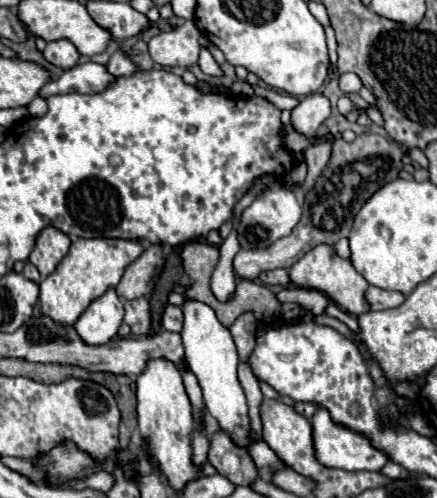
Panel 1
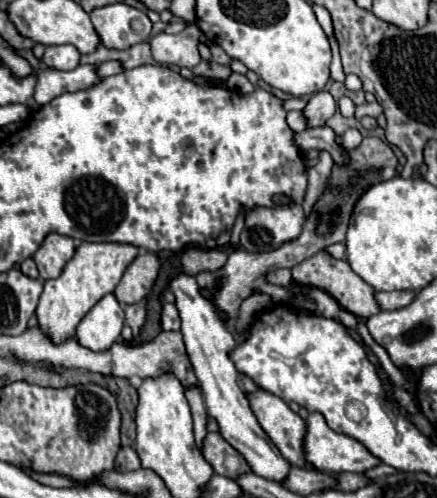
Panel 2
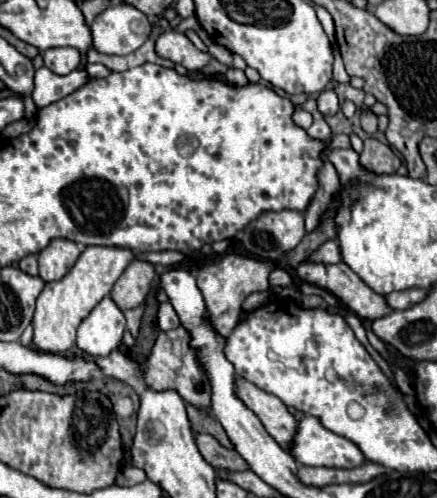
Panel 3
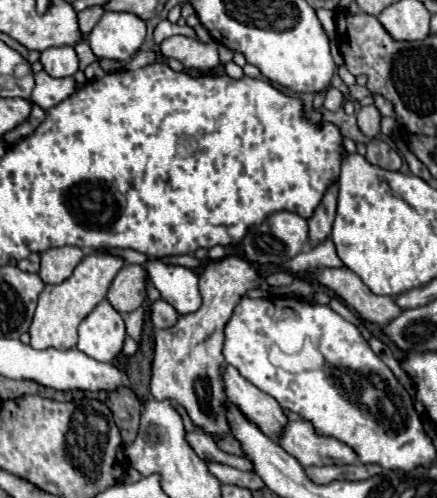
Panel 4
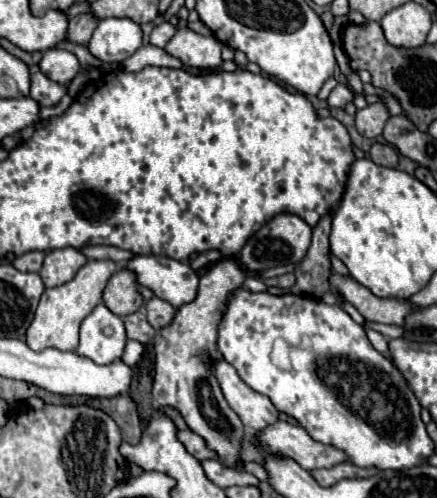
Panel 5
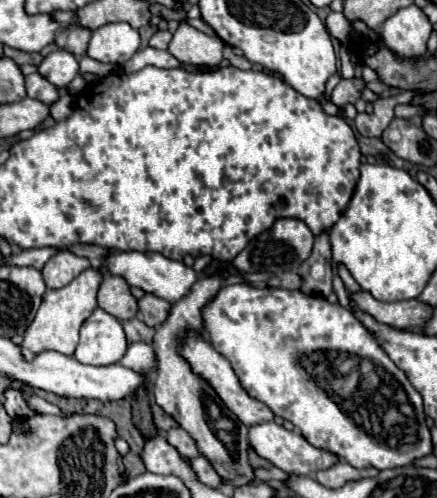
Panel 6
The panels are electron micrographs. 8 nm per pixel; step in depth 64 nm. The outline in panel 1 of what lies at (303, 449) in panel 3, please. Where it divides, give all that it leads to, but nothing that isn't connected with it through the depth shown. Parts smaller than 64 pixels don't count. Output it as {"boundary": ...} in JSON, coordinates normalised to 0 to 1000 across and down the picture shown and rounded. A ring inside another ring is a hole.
{"boundary":[[[732,819],[714,839],[714,884],[719,884],[719,916],[723,924],[746,936],[746,940],[783,940],[783,944],[801,944],[801,948],[819,948],[819,944],[870,944],[883,928],[888,916],[874,912],[870,904],[860,904],[842,880],[833,880],[828,871],[815,871],[787,855],[773,855],[755,843],[755,831]]]}

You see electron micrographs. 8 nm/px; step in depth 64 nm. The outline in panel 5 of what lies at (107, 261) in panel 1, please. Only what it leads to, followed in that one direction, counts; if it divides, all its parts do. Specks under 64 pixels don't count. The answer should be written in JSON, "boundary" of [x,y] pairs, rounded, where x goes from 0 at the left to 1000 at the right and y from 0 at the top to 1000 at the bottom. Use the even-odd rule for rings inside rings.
{"boundary":[[[206,522],[197,534],[178,542],[169,562],[128,574],[128,578],[105,578],[92,614],[82,622],[82,635],[59,663],[59,691],[73,703],[105,703],[105,699],[128,699],[142,707],[169,707],[178,695],[178,659],[188,643],[215,622],[215,614],[233,602],[233,582],[247,566],[247,558],[265,546],[265,530],[252,522]]]}

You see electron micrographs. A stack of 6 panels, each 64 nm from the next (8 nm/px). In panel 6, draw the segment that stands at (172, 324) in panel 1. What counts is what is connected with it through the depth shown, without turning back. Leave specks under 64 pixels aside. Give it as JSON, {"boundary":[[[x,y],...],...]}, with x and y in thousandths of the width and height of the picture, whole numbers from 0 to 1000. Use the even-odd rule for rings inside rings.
{"boundary":[[[330,590],[316,602],[316,618],[320,618],[320,639],[330,643],[334,655],[362,655],[380,643],[384,622],[389,622],[389,606],[352,594],[352,590]]]}

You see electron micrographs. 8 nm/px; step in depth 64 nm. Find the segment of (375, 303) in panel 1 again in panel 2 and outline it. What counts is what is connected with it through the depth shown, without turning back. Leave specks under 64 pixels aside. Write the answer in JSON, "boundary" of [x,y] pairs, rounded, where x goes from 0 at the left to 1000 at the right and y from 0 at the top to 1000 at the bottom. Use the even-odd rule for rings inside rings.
{"boundary":[[[924,582],[924,586],[860,586],[860,602],[865,602],[874,622],[924,618],[924,610],[943,606],[943,594],[952,594],[952,586],[938,586],[938,582]]]}

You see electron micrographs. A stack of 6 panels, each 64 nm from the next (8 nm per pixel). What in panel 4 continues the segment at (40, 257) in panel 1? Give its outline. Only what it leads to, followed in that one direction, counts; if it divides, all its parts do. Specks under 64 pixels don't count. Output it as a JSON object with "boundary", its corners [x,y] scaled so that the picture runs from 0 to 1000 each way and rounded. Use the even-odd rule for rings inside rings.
{"boundary":[[[174,494],[114,498],[96,510],[96,530],[87,550],[101,562],[101,570],[142,570],[188,526],[188,518],[192,518],[192,506]]]}

